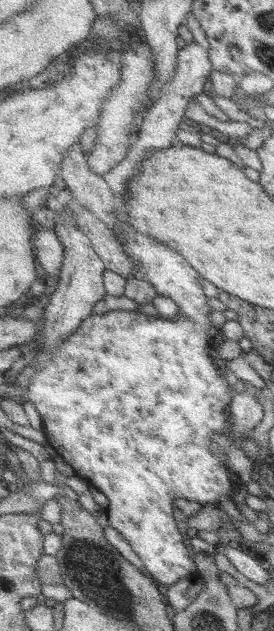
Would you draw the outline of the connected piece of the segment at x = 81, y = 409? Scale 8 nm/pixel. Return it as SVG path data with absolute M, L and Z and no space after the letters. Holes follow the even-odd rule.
M194 41L181 48L178 61L173 78L162 87L153 89L152 106L145 113L131 151L112 172L103 176L112 186L117 199L117 238L135 263L134 273L148 280L160 296L173 300L179 307L179 313L187 319L166 321L160 316L145 316L123 310L92 315L59 349L41 352L35 357L35 374L26 397L41 416L42 431L48 444L60 459L66 460L76 473L105 495L109 501L106 507L108 523L124 534L133 550L142 558L146 575L166 587L174 587L177 582L188 577L188 573L198 571L197 563L186 546L187 541L176 525L174 501L187 499L202 506L218 504L220 495L230 498L245 483L232 471L227 461L230 448L238 447L230 445L228 440L230 408L235 395L232 395L232 387L212 357L221 339L219 335L208 335L214 329L210 321L213 310L202 289L202 277L175 249L137 232L128 215L127 185L141 172L143 163L153 153L173 145L183 145L176 131L181 129L184 111L190 99L204 91L204 85L214 71L209 51ZM214 434L222 434L220 437L226 439L228 445L218 445L218 435ZM214 446L223 453L223 459L212 451Z

